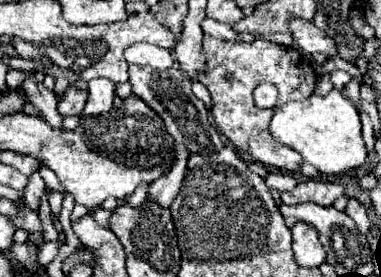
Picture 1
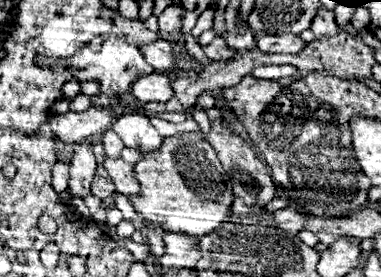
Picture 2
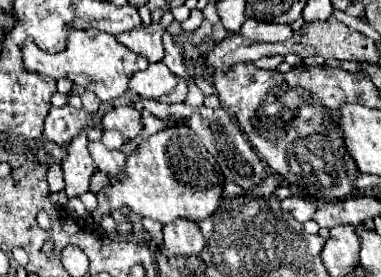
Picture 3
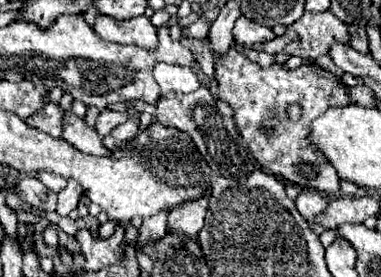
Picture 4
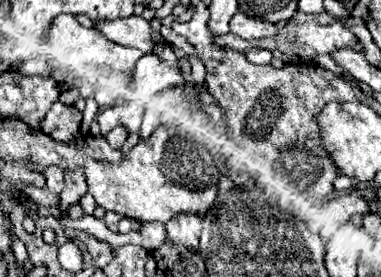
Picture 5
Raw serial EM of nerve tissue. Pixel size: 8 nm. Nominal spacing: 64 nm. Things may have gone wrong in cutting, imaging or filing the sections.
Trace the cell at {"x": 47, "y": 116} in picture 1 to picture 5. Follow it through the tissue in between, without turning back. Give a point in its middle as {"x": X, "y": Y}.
{"x": 94, "y": 146}

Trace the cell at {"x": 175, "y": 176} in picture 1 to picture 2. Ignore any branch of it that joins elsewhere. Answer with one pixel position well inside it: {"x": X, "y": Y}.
{"x": 182, "y": 253}

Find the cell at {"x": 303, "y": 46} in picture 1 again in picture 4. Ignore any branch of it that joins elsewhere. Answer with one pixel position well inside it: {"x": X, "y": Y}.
{"x": 361, "y": 66}

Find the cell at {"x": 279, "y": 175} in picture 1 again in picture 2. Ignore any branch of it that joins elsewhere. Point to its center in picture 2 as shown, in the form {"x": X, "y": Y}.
{"x": 290, "y": 221}

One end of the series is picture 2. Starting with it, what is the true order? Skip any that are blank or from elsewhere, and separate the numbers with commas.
2, 3, 5, 4, 1

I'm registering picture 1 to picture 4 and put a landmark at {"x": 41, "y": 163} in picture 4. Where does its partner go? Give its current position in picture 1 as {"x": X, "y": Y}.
{"x": 10, "y": 142}

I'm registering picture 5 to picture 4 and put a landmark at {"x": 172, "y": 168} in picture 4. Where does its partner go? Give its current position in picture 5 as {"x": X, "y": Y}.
{"x": 173, "y": 169}

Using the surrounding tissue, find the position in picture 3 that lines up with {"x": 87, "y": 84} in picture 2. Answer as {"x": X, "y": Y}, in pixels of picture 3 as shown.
{"x": 82, "y": 80}

